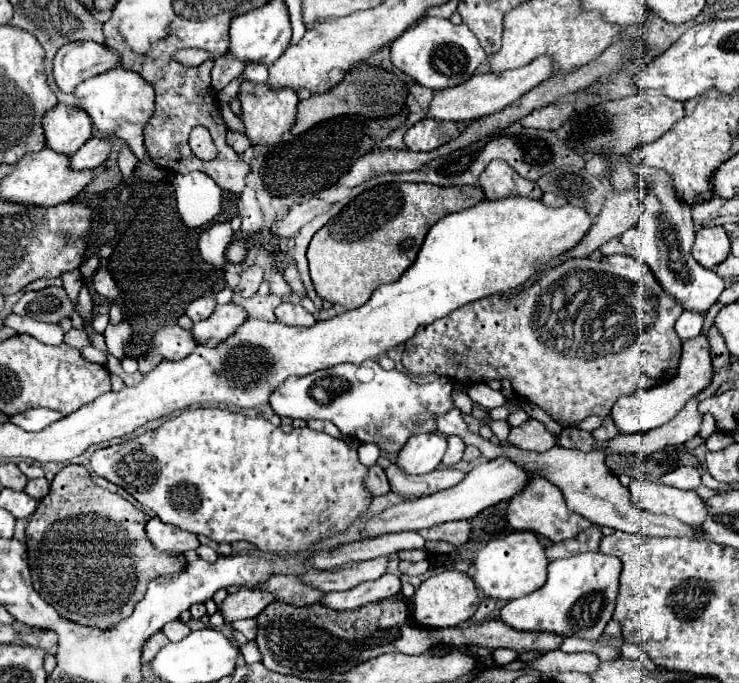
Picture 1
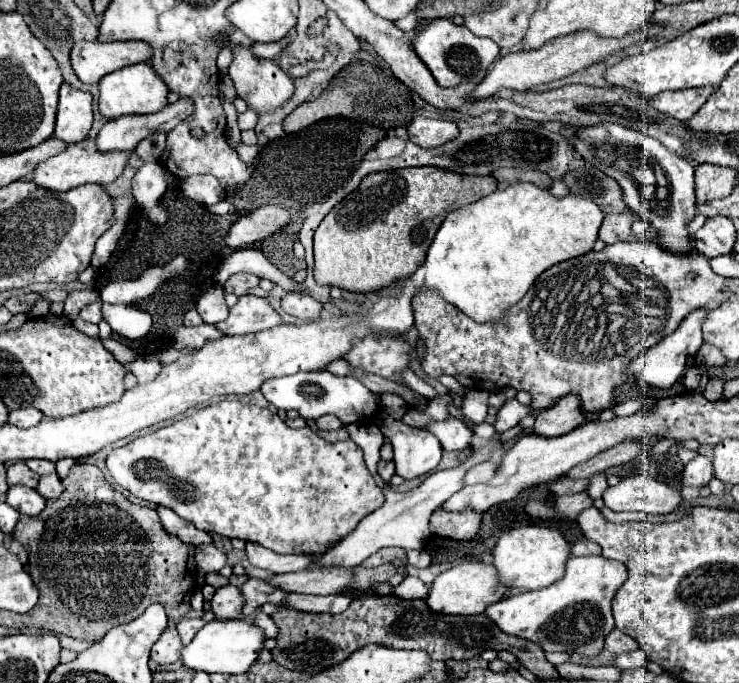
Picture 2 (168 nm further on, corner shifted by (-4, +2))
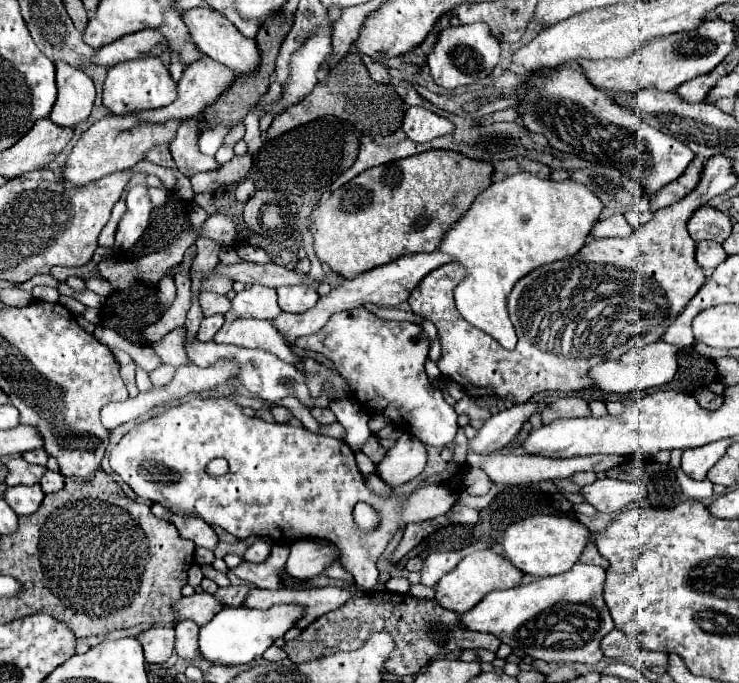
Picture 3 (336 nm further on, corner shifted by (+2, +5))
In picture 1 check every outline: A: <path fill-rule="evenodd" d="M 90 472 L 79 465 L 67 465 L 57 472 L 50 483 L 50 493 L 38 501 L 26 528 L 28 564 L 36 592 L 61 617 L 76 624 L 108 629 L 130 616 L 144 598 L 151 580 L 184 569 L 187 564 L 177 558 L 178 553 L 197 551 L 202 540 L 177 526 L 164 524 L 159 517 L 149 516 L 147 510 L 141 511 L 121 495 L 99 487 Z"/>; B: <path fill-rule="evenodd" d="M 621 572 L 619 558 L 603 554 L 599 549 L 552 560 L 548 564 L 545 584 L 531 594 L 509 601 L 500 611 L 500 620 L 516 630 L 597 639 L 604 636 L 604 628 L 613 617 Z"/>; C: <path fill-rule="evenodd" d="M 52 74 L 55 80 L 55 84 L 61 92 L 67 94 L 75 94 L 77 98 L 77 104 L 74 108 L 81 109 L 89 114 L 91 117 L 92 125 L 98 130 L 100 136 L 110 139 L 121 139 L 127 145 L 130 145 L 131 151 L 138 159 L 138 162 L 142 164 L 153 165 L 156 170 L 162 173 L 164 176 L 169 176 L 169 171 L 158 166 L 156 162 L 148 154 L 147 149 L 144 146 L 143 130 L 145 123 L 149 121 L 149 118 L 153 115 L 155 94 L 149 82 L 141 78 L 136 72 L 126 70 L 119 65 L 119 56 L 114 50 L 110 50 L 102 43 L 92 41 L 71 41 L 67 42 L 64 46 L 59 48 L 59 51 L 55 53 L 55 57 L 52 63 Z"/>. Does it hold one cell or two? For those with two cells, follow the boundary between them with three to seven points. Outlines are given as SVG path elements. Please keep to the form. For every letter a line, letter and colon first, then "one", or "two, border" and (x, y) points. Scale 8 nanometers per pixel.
A: two, border (152, 516), (144, 527), (147, 539), (157, 549), (177, 553)
B: one
C: two, border (118, 65), (97, 73), (90, 78), (83, 79), (72, 92)

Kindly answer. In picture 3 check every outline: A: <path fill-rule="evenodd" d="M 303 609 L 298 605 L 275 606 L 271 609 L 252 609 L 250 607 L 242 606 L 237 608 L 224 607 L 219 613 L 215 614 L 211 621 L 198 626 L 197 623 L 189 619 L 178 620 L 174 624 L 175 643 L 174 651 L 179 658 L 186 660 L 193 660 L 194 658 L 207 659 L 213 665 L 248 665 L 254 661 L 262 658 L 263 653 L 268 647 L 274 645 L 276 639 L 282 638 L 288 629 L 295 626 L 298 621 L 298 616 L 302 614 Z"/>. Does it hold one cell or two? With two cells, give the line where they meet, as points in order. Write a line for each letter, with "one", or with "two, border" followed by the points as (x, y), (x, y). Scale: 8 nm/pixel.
A: two, border (198, 626), (197, 648), (200, 656)

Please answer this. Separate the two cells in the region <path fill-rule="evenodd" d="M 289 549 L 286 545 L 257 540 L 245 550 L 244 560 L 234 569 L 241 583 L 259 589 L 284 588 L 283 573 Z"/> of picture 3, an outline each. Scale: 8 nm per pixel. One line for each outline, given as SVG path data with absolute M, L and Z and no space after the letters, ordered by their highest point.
M257 540L245 550L243 559L250 563L263 563L263 561L268 559L271 548L272 543L269 541Z
M272 544L267 560L263 563L250 563L243 560L234 569L234 573L241 583L252 587L271 590L284 588L283 573L286 573L288 552L286 545Z

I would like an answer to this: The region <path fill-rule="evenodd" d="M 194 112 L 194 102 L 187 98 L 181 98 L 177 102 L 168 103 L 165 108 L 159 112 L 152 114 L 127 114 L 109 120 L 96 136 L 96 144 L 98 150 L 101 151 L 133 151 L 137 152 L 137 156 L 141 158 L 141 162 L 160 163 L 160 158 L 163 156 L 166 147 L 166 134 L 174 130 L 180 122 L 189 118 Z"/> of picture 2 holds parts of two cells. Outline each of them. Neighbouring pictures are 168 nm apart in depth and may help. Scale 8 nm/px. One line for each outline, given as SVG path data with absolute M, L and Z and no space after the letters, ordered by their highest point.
M179 97L177 102L173 104L168 103L168 105L159 112L154 112L152 114L127 114L114 120L109 120L96 136L98 150L133 151L134 148L137 147L137 144L145 141L145 138L149 138L152 134L167 134L169 131L174 130L180 122L189 118L190 114L193 114L193 112L194 102L190 99Z
M158 133L152 134L149 138L145 138L145 141L137 144L134 148L137 152L137 156L141 158L141 162L149 163L156 162L160 163L160 158L163 156L166 147L166 134Z

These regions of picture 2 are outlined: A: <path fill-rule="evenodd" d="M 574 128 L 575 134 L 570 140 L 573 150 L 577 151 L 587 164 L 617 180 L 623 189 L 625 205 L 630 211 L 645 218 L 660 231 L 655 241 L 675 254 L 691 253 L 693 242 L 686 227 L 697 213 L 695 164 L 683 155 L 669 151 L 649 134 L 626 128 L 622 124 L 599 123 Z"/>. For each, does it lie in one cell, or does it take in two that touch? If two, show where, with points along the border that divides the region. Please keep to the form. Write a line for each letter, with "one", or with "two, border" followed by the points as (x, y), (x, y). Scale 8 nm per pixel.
A: one

